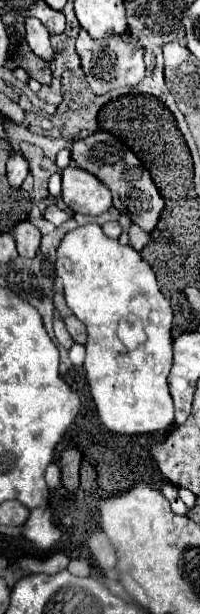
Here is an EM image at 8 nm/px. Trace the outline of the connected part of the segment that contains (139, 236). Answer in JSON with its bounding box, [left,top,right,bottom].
[129,223,151,251]

